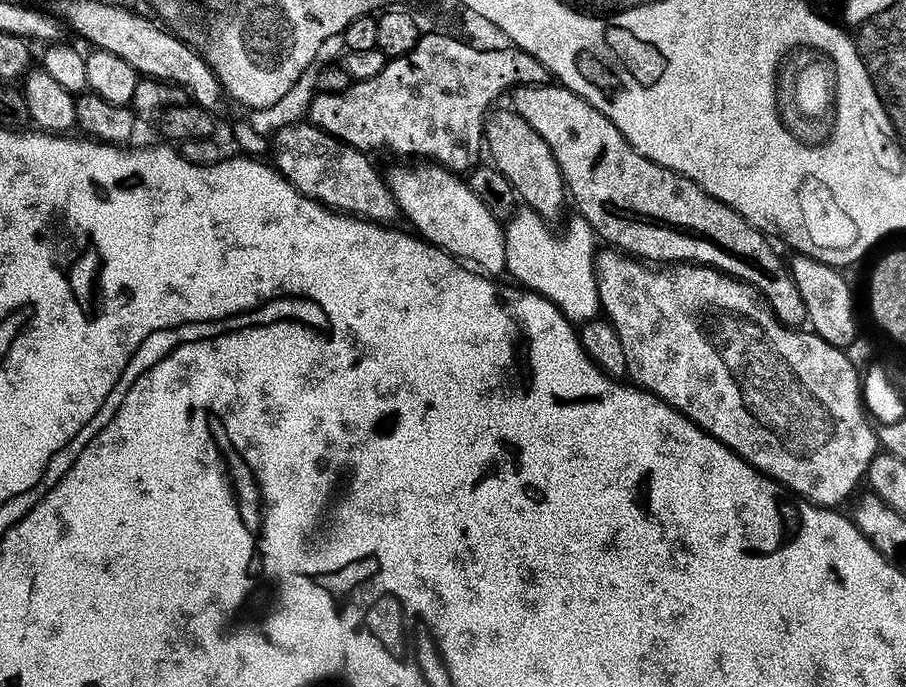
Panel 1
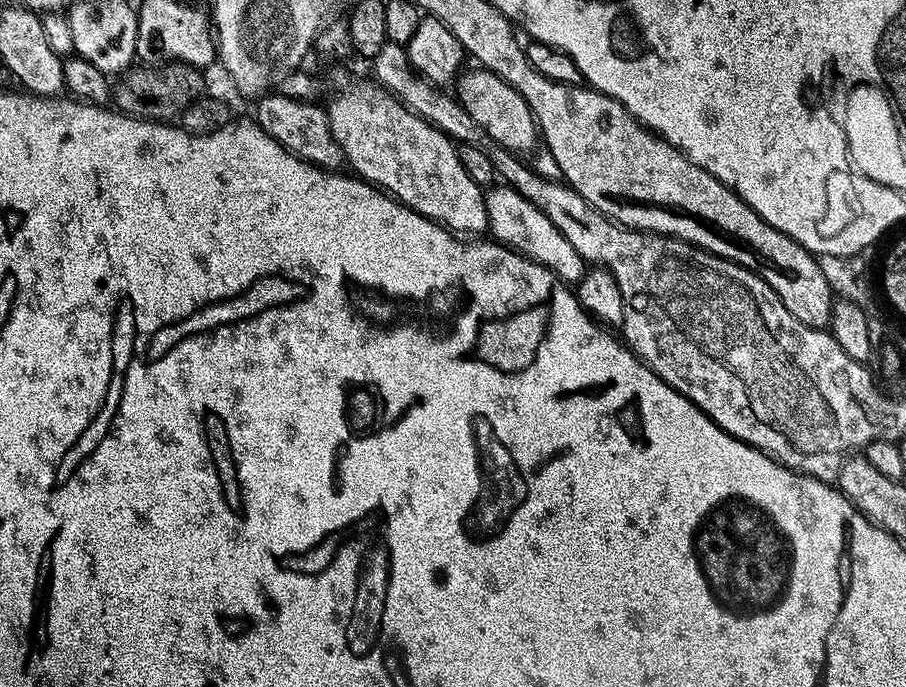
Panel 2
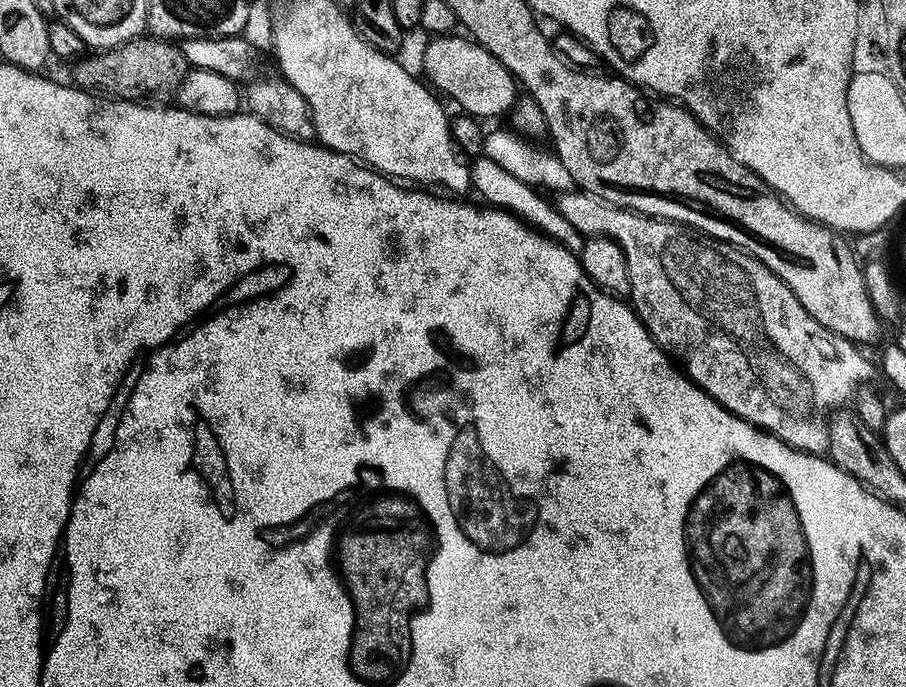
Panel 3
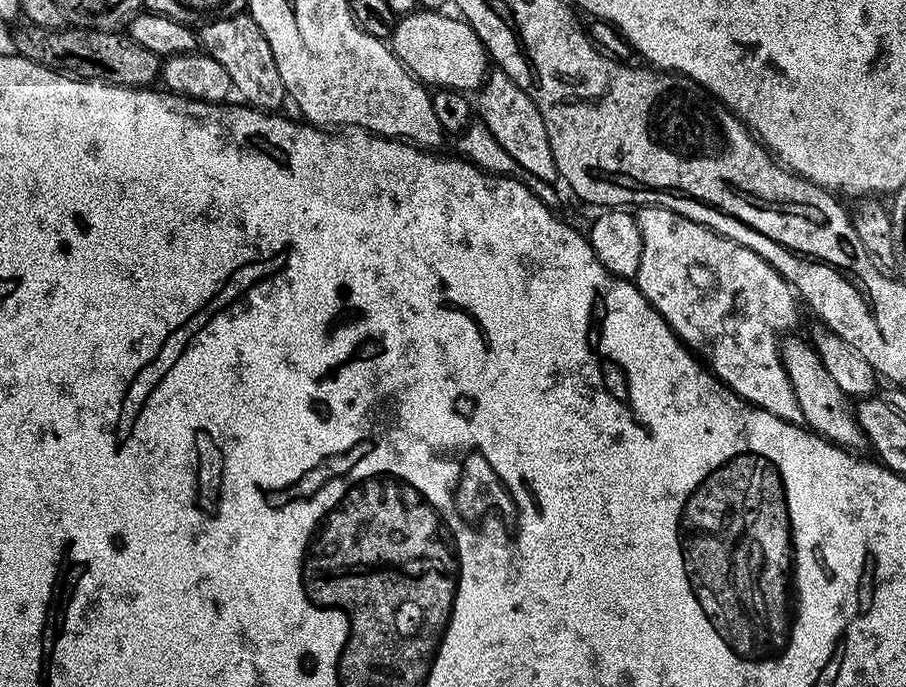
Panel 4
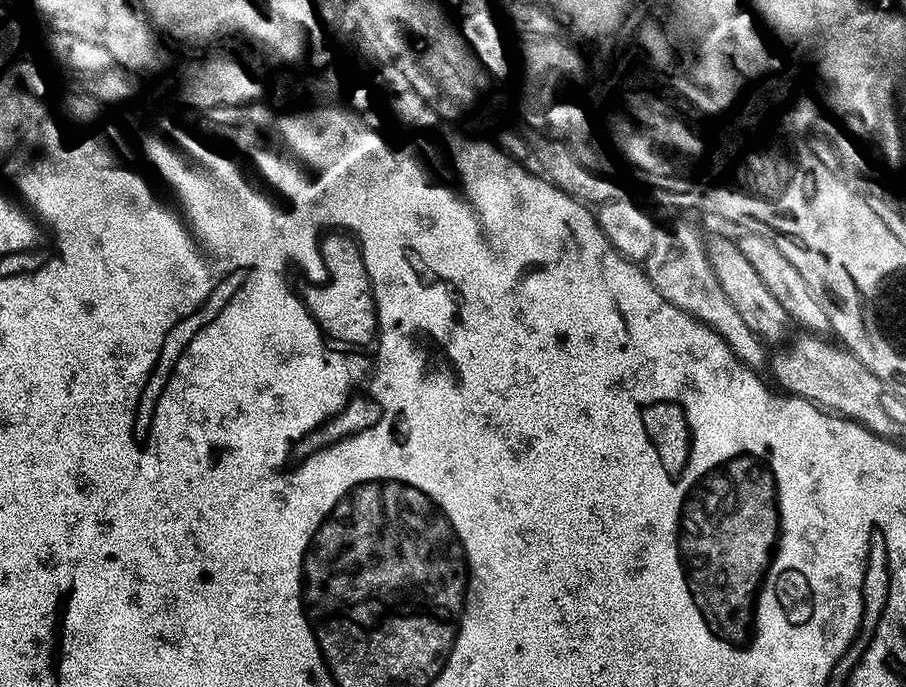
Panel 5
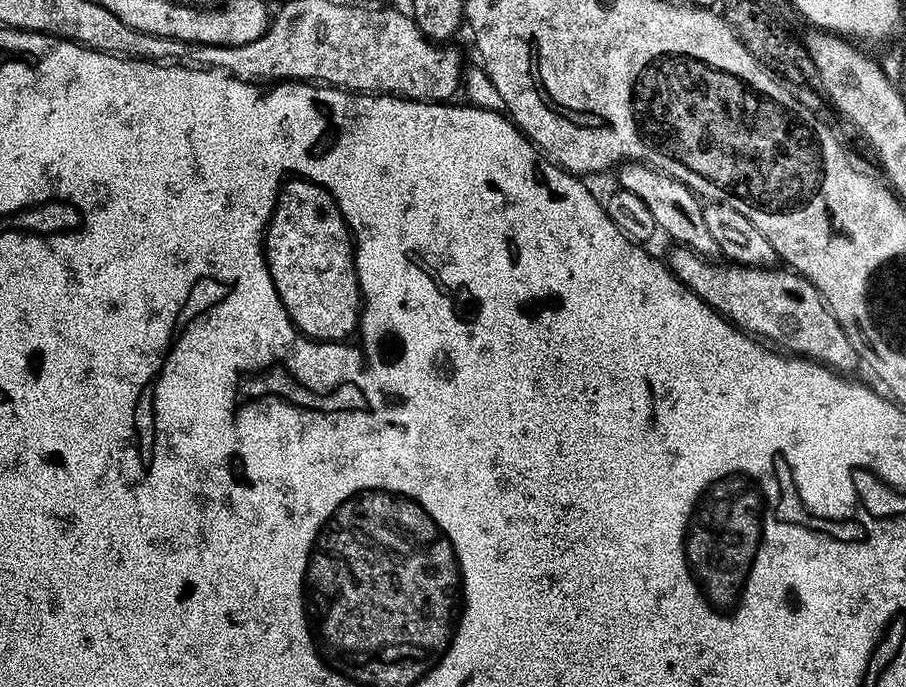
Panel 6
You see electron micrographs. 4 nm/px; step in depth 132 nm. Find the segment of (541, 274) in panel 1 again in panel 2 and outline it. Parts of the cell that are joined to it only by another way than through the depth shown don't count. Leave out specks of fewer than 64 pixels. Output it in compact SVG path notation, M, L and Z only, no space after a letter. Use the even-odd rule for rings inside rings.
M492 186L484 192L484 205L490 225L490 232L499 243L507 244L522 255L544 264L565 282L579 281L586 271L586 261L570 246L568 239L546 218L546 214L536 204L531 204L518 189L511 186Z

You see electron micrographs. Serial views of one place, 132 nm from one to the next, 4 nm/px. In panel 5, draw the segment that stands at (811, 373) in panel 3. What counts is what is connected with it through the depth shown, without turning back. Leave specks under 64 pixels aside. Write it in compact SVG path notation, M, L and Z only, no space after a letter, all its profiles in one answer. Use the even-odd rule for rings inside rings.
M672 228L669 232L657 231L654 246L646 261L648 279L674 306L678 306L694 319L702 321L719 334L734 350L738 359L743 360L749 368L759 369L764 360L764 347L759 337L753 334L750 326L742 322L738 310L730 306L730 298L722 294L722 286L718 286L718 278L714 278L714 270L708 261L705 241L692 228Z

